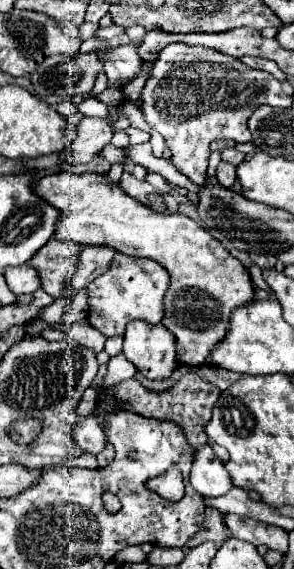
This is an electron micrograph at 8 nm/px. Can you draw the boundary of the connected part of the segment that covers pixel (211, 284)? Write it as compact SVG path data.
M60 172L52 176L42 176L36 182L34 190L48 204L60 210L60 220L56 226L56 236L60 240L76 242L82 246L114 246L122 254L156 260L168 270L172 282L164 296L166 310L164 310L162 324L176 336L176 354L180 364L188 364L188 366L206 364L210 350L226 336L230 314L238 306L246 306L246 302L254 300L254 284L248 270L242 266L242 262L236 260L206 228L202 228L188 216L154 212L152 208L124 194L118 184L112 184L108 180L108 176L96 176L96 174L80 176L72 172Z

